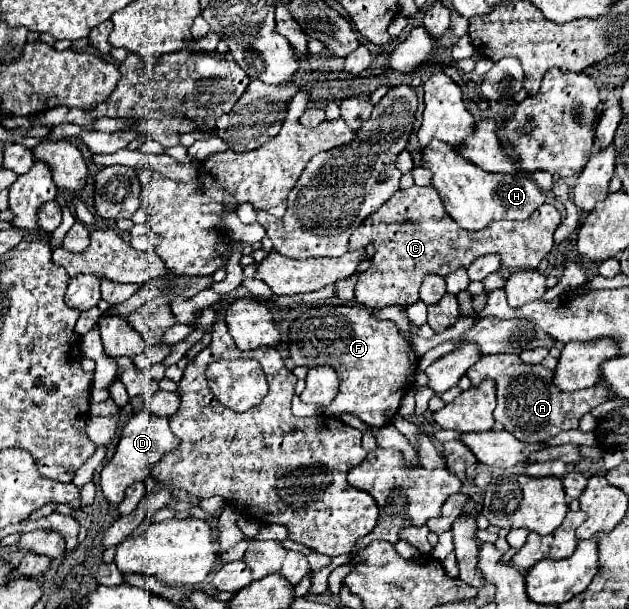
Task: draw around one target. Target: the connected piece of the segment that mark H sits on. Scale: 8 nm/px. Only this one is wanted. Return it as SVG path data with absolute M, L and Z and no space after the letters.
M431 141L429 147L421 153L421 161L423 167L427 167L433 173L433 187L439 191L447 213L457 221L459 227L467 231L485 229L491 221L497 219L531 217L537 211L537 207L541 207L547 201L547 195L525 173L487 173L471 161L465 161L465 157L461 157L443 141Z

